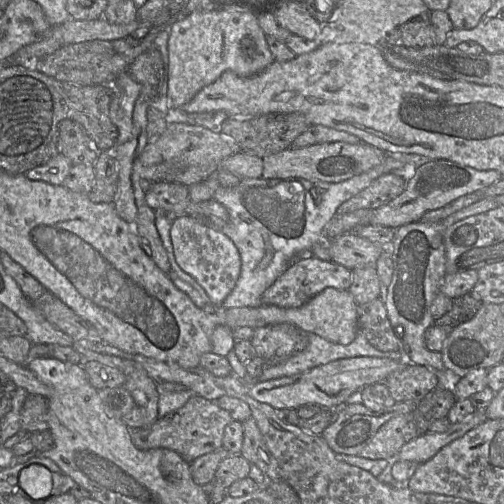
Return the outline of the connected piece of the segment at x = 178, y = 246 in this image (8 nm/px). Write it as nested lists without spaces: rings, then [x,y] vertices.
[[[187,215],[172,221],[170,236],[177,265],[196,279],[216,306],[221,306],[235,287],[241,273],[241,258],[235,244],[221,230],[200,218]]]

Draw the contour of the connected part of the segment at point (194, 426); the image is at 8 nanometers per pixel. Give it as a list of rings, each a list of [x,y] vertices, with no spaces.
[[[194,395],[181,408],[158,418],[151,426],[130,430],[130,436],[133,444],[140,450],[166,448],[192,463],[205,454],[223,448],[225,429],[233,420],[230,413],[216,401]]]

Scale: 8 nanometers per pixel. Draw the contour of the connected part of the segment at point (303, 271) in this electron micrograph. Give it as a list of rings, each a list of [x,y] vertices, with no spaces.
[[[304,252],[291,262],[274,284],[263,293],[262,304],[282,308],[298,308],[326,288],[349,290],[352,284],[353,271],[332,260],[324,261],[313,256],[311,252]]]

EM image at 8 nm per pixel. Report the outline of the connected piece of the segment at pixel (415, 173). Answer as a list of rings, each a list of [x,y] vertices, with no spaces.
[[[429,159],[407,171],[404,191],[389,203],[373,209],[368,225],[389,226],[394,229],[420,221],[422,216],[473,192],[485,189],[502,178],[495,170],[477,170],[445,159]]]

